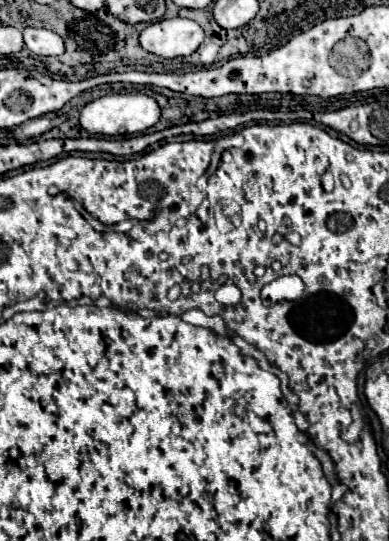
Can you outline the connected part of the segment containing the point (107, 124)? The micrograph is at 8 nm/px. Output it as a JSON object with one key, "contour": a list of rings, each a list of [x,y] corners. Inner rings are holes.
{"contour":[[[108,94],[80,110],[80,126],[90,134],[102,136],[124,136],[124,134],[138,134],[152,128],[160,118],[160,108],[154,98],[146,94]]]}

